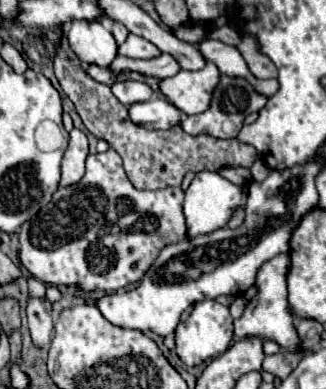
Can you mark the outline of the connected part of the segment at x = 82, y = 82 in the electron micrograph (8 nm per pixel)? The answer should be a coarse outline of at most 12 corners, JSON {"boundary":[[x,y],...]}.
{"boundary":[[66,39],[54,73],[84,127],[124,159],[136,189],[188,171],[252,167],[238,139],[132,123]]}

